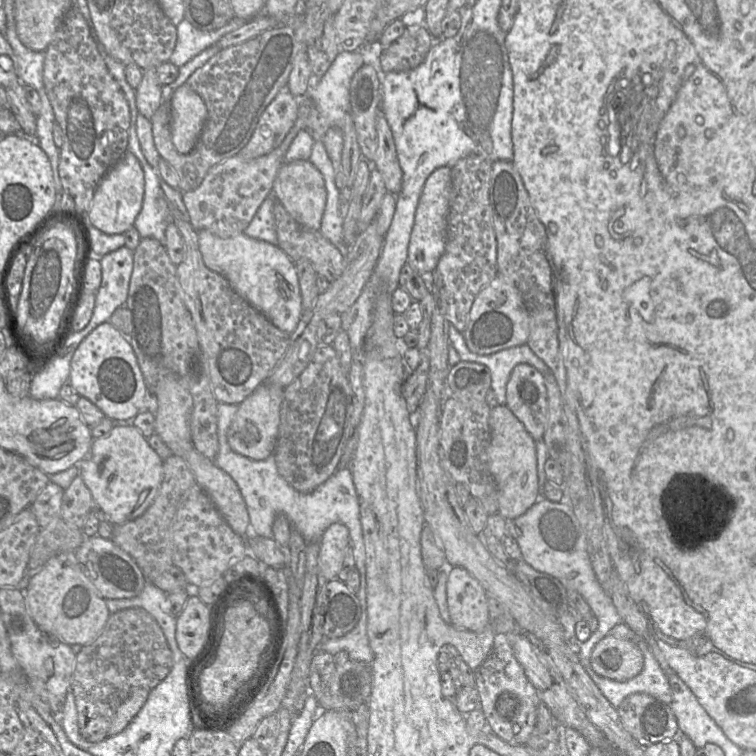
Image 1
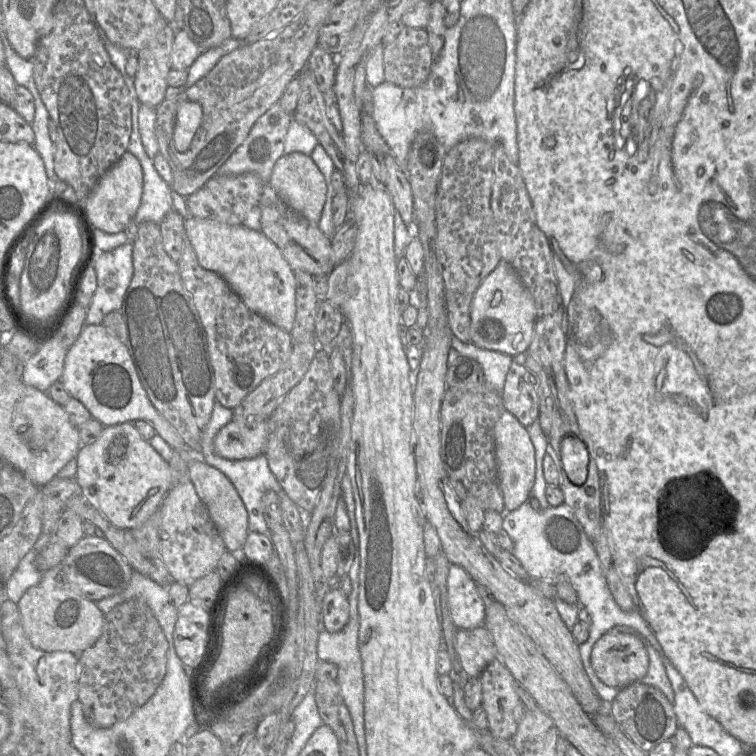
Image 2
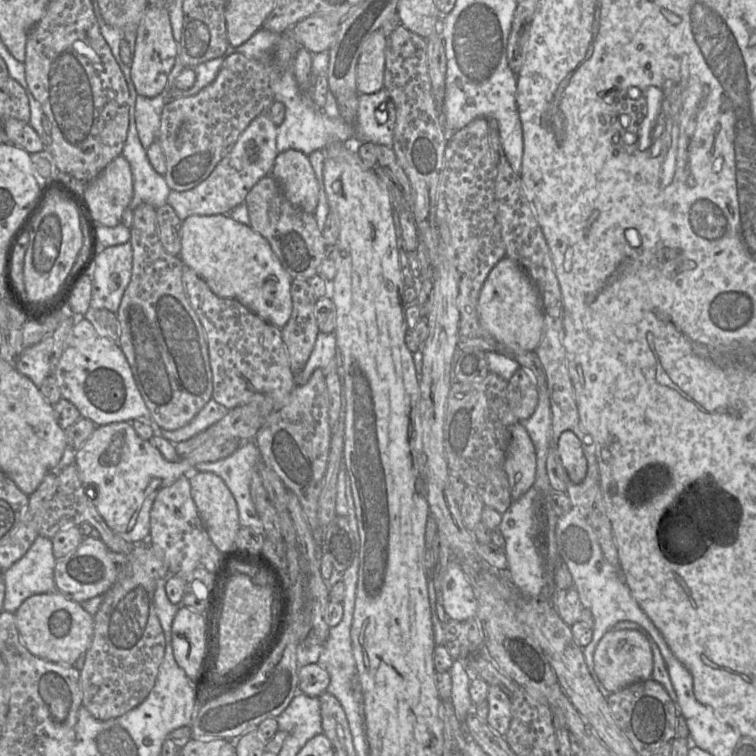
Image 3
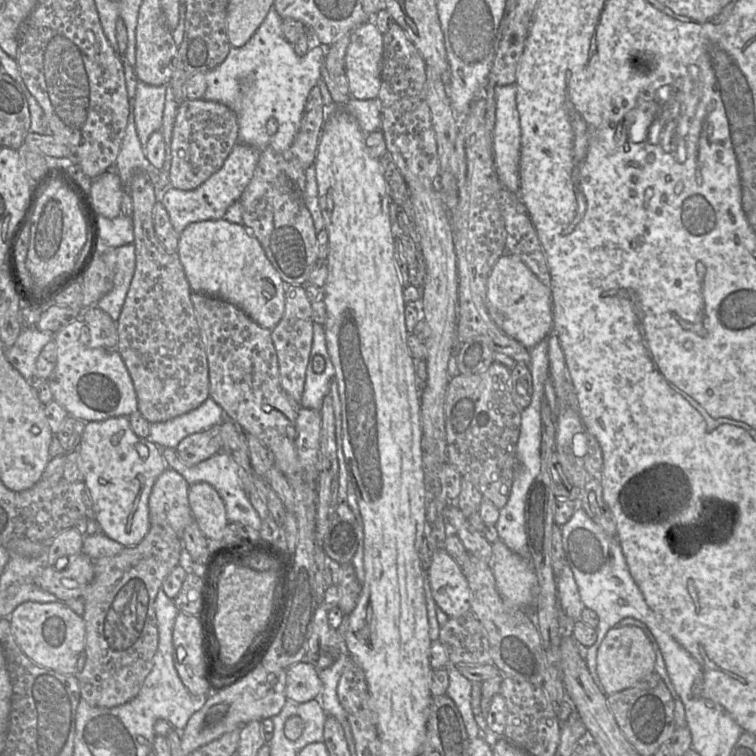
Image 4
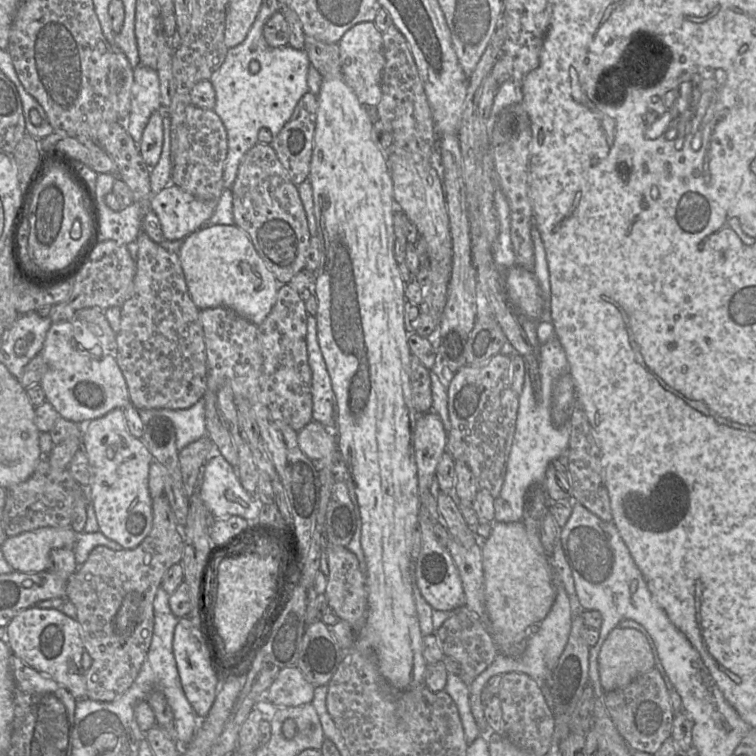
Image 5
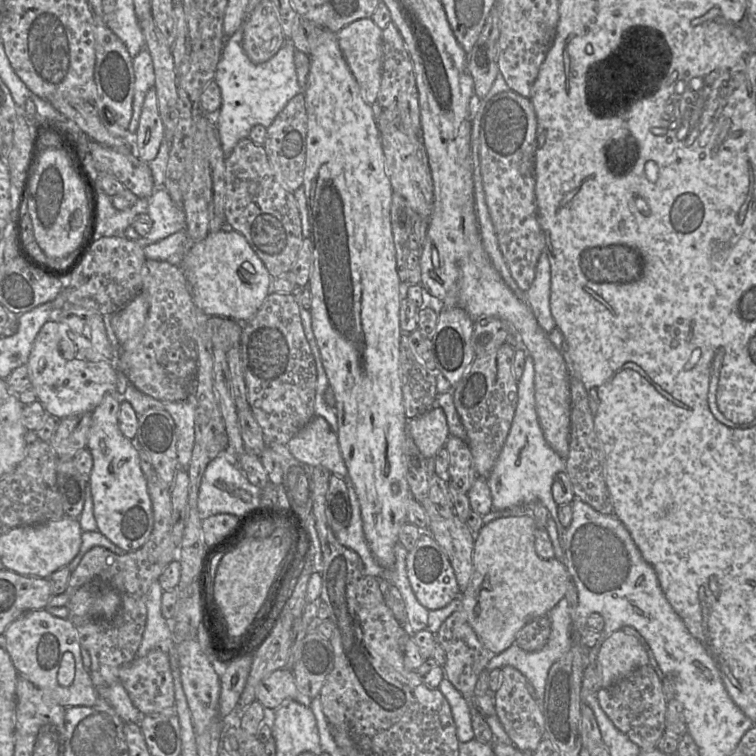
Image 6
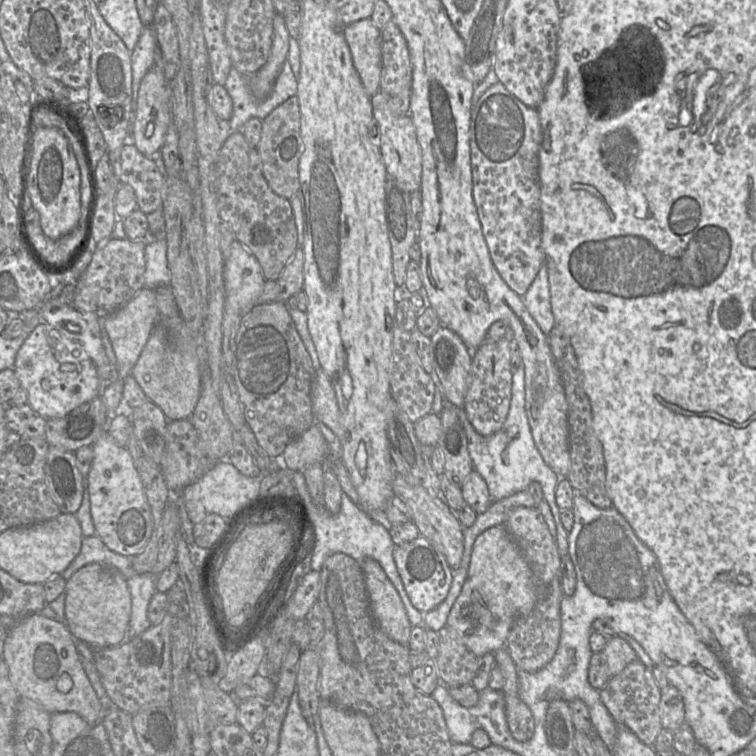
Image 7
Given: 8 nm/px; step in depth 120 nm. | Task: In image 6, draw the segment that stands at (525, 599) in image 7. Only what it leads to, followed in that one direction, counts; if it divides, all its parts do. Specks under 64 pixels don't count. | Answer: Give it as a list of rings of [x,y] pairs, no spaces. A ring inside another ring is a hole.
[[[532,515],[509,516],[509,517],[497,518],[490,521],[487,524],[484,524],[476,535],[476,540],[474,544],[474,550],[473,550],[472,574],[471,574],[467,588],[463,592],[461,592],[461,609],[465,611],[467,615],[468,623],[475,631],[479,640],[489,651],[491,651],[495,655],[500,654],[504,650],[509,648],[515,642],[518,632],[528,622],[530,622],[536,617],[548,614],[549,611],[552,610],[563,597],[565,597],[565,594],[570,582],[570,574],[566,565],[564,565],[563,563],[561,563],[555,558],[543,559],[536,553],[536,550],[535,550],[536,528],[537,528],[537,525]]]

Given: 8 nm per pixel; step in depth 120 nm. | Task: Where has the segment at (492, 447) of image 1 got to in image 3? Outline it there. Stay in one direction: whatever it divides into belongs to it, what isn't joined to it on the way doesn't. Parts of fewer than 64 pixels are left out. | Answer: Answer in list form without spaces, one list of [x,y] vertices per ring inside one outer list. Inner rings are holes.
[[[516,422],[511,428],[504,467],[511,497],[516,500],[530,489],[536,475],[535,447],[520,422]]]

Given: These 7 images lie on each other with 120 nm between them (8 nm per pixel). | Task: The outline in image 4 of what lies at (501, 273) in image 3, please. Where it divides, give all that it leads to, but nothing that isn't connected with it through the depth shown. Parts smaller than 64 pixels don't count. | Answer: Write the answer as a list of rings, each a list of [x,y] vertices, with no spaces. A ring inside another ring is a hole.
[[[504,253],[493,265],[487,280],[486,300],[495,324],[527,349],[547,338],[552,331],[551,290],[515,255]]]

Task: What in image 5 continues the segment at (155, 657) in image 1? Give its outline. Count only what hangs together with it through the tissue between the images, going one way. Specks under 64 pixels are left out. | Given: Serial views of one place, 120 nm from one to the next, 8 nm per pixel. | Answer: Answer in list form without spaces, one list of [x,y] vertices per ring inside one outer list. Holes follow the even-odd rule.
[[[165,495],[152,499],[152,513],[151,531],[137,547],[114,551],[106,546],[96,546],[66,583],[66,599],[76,608],[83,647],[92,660],[84,675],[86,697],[90,700],[111,702],[120,697],[136,679],[151,644],[156,592],[169,568],[182,560],[182,531]]]

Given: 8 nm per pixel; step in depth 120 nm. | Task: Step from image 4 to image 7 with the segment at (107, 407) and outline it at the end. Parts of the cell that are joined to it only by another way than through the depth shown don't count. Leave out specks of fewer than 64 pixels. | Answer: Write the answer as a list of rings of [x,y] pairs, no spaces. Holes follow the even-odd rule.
[[[40,323],[24,341],[16,354],[13,370],[21,388],[27,392],[27,404],[45,419],[62,418],[78,406],[100,396],[102,392],[102,381],[96,366],[75,339],[75,334],[65,328],[54,329],[45,323]]]

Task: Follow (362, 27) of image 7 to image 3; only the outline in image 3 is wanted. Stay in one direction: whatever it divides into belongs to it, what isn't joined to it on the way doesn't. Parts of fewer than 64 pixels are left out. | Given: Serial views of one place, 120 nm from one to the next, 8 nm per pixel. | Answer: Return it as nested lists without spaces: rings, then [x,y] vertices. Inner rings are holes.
[[[375,31],[364,44],[356,68],[359,94],[373,94],[384,88],[386,37]]]

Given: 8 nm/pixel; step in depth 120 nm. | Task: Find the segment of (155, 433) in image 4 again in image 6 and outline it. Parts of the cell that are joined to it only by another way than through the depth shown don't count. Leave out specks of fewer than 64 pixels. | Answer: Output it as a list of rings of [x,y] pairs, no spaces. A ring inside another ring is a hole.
[[[191,396],[185,401],[162,401],[163,410],[172,417],[177,429],[177,456],[179,468],[187,468],[195,443],[195,401]]]

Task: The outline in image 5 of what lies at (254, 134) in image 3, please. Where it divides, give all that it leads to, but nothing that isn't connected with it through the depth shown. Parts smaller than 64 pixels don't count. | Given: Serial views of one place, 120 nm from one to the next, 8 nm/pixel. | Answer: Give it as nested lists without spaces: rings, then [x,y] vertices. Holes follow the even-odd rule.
[[[170,183],[158,194],[152,194],[151,196],[151,210],[159,218],[163,235],[168,241],[183,240],[206,225],[217,203],[218,201],[201,201],[174,183]]]

